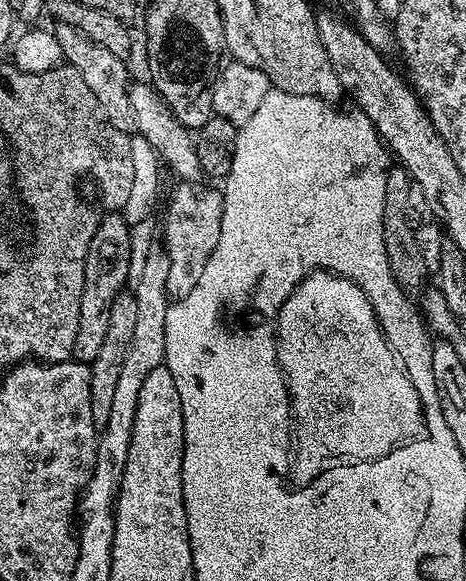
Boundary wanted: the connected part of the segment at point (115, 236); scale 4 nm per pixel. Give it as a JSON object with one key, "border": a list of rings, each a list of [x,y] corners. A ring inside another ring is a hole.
{"border":[[[123,213],[108,214],[94,232],[90,248],[84,257],[84,287],[82,288],[82,305],[78,311],[78,336],[74,339],[72,358],[77,362],[89,364],[98,356],[98,348],[106,337],[106,328],[110,325],[110,304],[119,296],[130,282],[128,269],[132,262],[132,234]]]}

